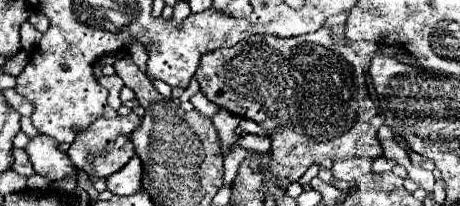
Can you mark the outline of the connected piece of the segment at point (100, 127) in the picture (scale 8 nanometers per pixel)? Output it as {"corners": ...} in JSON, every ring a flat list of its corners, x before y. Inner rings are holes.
{"corners":[[131,112,127,116,115,116,115,118,97,118,91,126,83,128,77,134,77,138,71,144,67,154,73,160,73,164,77,164,79,170,85,170,89,176,95,176,95,178,107,178,109,174,119,172,129,162,129,158,135,154,135,148,133,148,131,140,129,140,129,144,125,144,125,148,115,148,113,140,119,134,131,136,131,132,137,128,137,124,141,124,141,118,135,112],[89,156,93,156,93,162,89,160]]}

